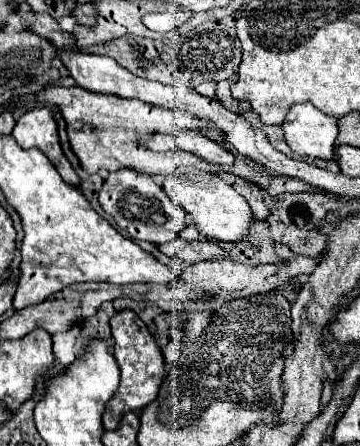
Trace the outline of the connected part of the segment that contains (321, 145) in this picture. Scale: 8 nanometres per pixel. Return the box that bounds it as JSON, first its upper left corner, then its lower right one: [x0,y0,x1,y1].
[282,104,338,158]

